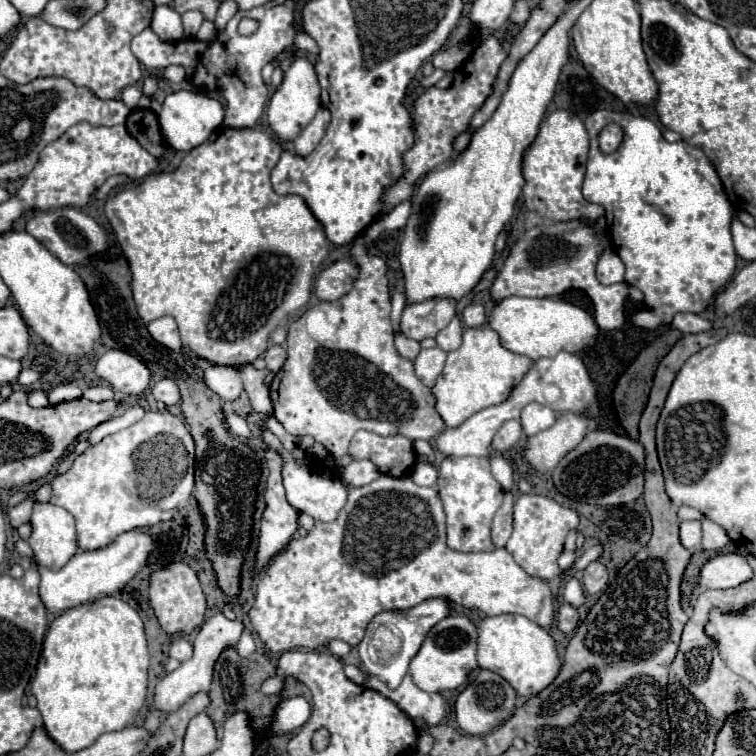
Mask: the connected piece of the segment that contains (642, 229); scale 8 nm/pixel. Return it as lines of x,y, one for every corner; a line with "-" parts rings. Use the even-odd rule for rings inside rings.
596,110
586,118
586,130
590,136
590,154
582,194
588,202
606,208
614,250
626,266
626,282
640,288
644,294
646,308
630,316
632,324
636,328
656,330
660,324
670,324
674,314
702,314
714,304
716,294
730,284
736,272
736,252
730,232
734,212
714,166
700,148
682,140
670,144
662,138
660,128
652,120
628,112
-
612,122
624,128
624,142
616,152
602,154
598,148
598,132

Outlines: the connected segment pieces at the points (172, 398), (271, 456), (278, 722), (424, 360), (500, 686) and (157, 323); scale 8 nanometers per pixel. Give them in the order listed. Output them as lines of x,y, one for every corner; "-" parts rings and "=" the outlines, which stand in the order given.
162,378
154,384
152,388
152,396
158,400
158,402
164,402
166,406
172,406
172,404
178,404
180,402
180,390
176,386
174,380
170,378
=
266,448
266,464
268,464
268,482
266,482
266,488
264,488
264,502
266,502
266,508
264,508
264,514
262,514
262,522
260,522
260,538
258,538
258,548
256,548
256,562
254,566
246,572
246,576
250,580
256,580
262,572
268,570
270,562
276,558
276,554
284,552
288,542
292,540
296,528
298,528
298,516
300,512
296,508
290,506
290,502
286,500
286,490
284,490
284,484
282,484
282,466
284,466
284,458
278,450
272,450
272,448
=
296,696
290,700
282,700
282,704
276,710
274,724
270,724
270,730
274,734
292,734
308,718
310,718
310,704
304,698
=
428,348
428,350
420,350
416,362
414,362
414,370
416,376
428,386
432,388
436,384
436,378
440,376
442,368
446,362
446,352
440,348
=
478,670
474,680
466,686
466,690
456,700
456,722
458,726
470,734
470,736
482,736
492,732
496,726
500,726
506,718
510,718
516,702
514,688
498,674
490,670
=
164,316
164,318
152,320
148,324
148,332
150,332
150,336
158,344
162,344
162,346
166,346
170,350
176,350
178,352
182,348
180,334
178,334
178,326
176,326
176,320
172,316

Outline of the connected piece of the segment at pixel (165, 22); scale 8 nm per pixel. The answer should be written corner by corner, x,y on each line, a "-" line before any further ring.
156,6
152,14
150,28
162,42
182,40
182,22
180,14
172,6

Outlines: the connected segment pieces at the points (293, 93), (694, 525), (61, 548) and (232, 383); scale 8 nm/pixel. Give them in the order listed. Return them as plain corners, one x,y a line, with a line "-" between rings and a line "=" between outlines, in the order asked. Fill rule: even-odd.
296,56
290,68
284,72
282,84
270,98
268,122
280,140
294,140
294,136
298,136
298,132
314,118
314,112
318,112
318,108
320,108
320,84
314,64
306,56
=
690,520
690,522
682,522
680,524
680,540
688,550
698,550
700,548
700,522
698,520
=
36,502
32,518
32,536
28,538
30,548
38,564
48,570
58,570
78,552
74,518
64,508
48,502
=
190,356
190,360
204,370
204,380
210,390
214,390
222,400
236,400
242,392
242,380
236,368
222,368
216,364
206,364
206,360
198,360

